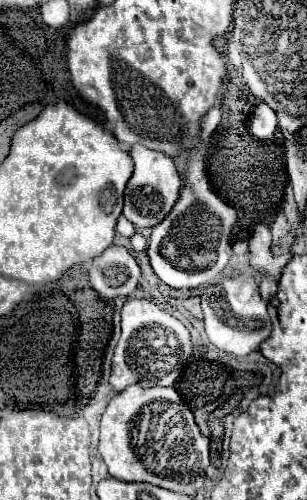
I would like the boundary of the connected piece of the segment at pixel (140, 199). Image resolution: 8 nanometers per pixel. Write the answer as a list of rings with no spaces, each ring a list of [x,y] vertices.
[[[137,144],[131,148],[131,158],[135,162],[135,172],[125,188],[123,216],[129,222],[133,222],[137,228],[153,228],[175,206],[177,194],[179,194],[183,182],[175,168],[175,162],[169,156],[165,156],[163,152],[155,152],[155,150],[149,150],[147,146]]]

